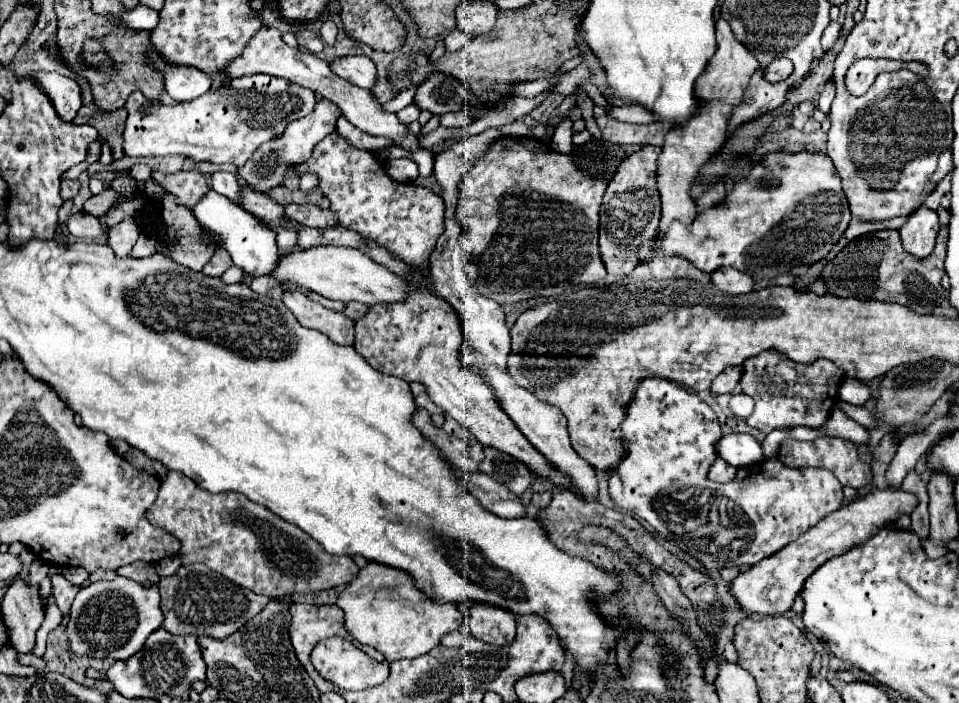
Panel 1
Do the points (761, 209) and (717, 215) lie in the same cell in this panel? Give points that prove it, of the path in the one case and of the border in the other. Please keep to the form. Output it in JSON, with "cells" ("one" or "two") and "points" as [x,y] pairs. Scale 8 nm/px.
{"cells":"one","points":[[738,211]]}

